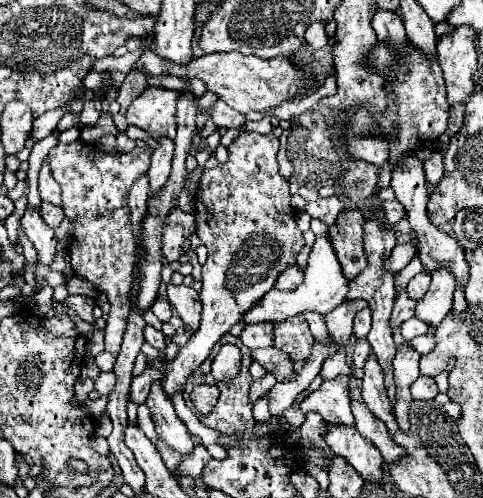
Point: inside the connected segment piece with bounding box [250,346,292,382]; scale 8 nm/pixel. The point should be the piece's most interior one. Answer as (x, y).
(270, 359)

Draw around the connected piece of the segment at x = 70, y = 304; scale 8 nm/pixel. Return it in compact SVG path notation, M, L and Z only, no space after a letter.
M68 296L62 304L66 308L70 308L70 310L74 310L78 314L78 318L82 318L84 322L95 324L96 319L92 316L92 310L94 310L96 302L92 298L86 298L86 296Z

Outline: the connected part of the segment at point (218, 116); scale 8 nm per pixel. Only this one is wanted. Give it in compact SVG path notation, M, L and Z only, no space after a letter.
M218 102L212 112L210 112L210 118L212 122L218 126L218 128L238 128L244 124L244 116L242 114L236 114L232 108L228 108L224 102Z

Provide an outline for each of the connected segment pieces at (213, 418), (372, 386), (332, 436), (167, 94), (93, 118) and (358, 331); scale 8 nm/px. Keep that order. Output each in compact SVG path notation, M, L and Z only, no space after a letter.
M240 370L232 380L218 382L220 388L220 400L214 406L212 414L202 415L189 398L189 382L186 383L183 391L183 398L187 406L200 418L202 424L208 428L228 436L228 434L244 434L254 426L252 418L252 402L248 396L252 376L244 370Z
M370 354L366 358L366 364L364 364L362 400L368 406L368 410L388 426L390 434L392 434L392 430L398 428L398 422L396 422L396 418L392 414L392 406L388 402L386 388L384 388L384 370L380 368L374 354Z
M332 426L326 434L326 444L336 456L342 456L366 482L380 482L382 472L382 454L378 448L360 436L352 426Z
M146 88L128 108L126 120L130 126L138 126L146 130L152 138L174 138L176 136L176 100L180 92L178 90L166 90L166 88Z
M88 100L80 112L80 130L96 126L96 122L100 118L100 110L102 110L100 100Z
M362 310L354 318L354 336L356 338L366 338L368 332L370 332L370 310Z

